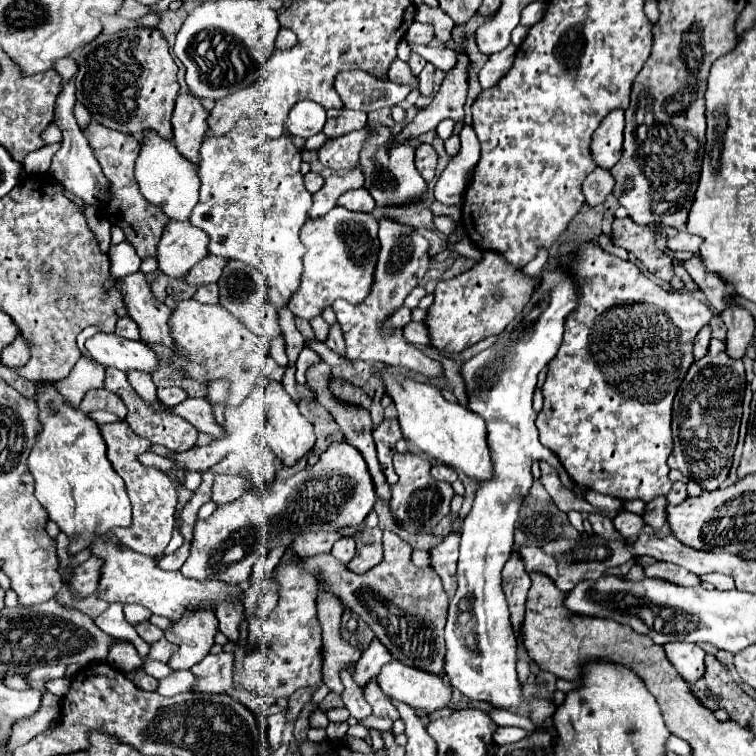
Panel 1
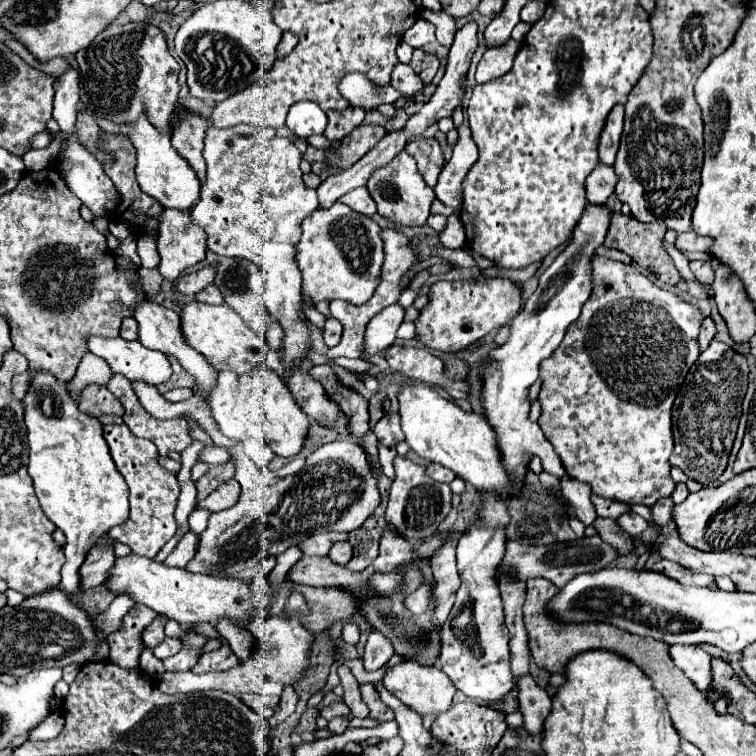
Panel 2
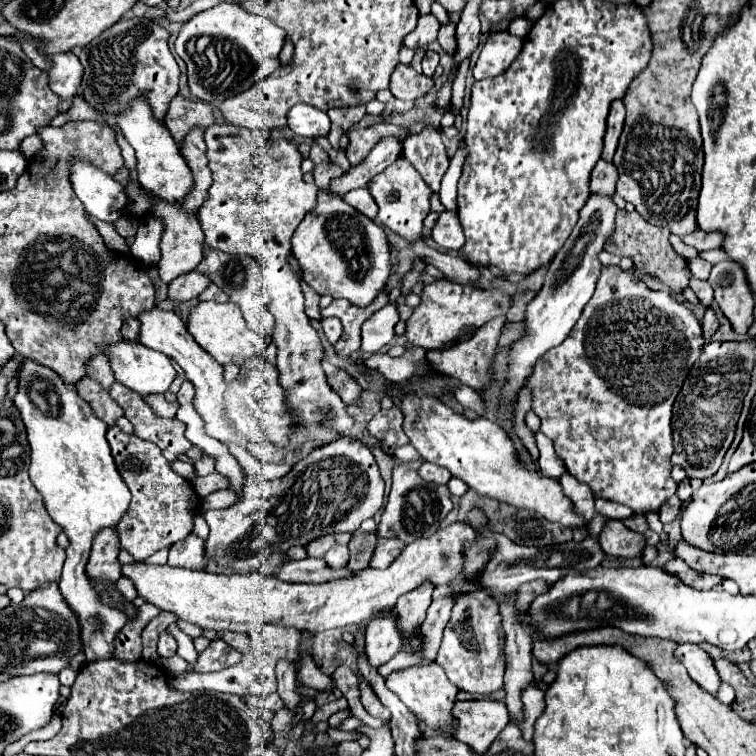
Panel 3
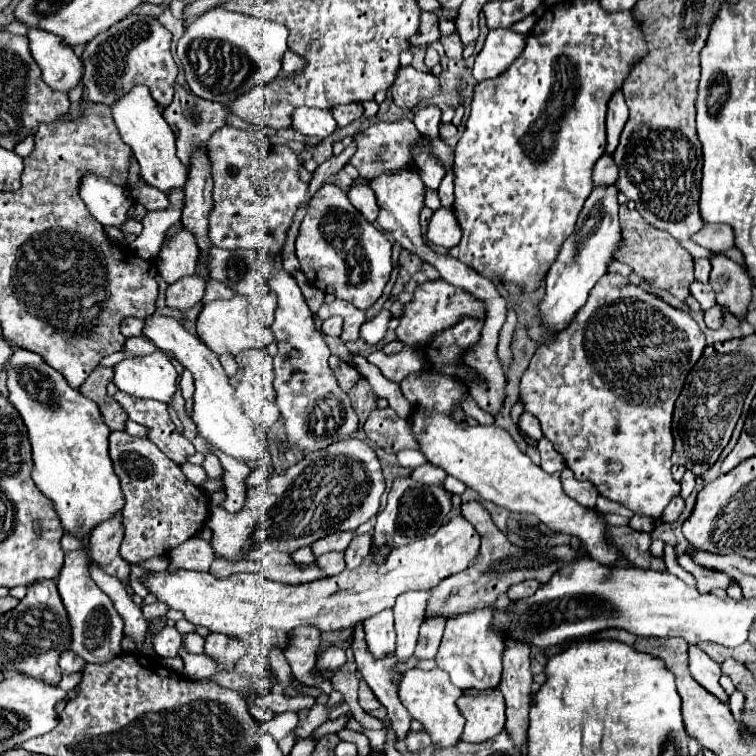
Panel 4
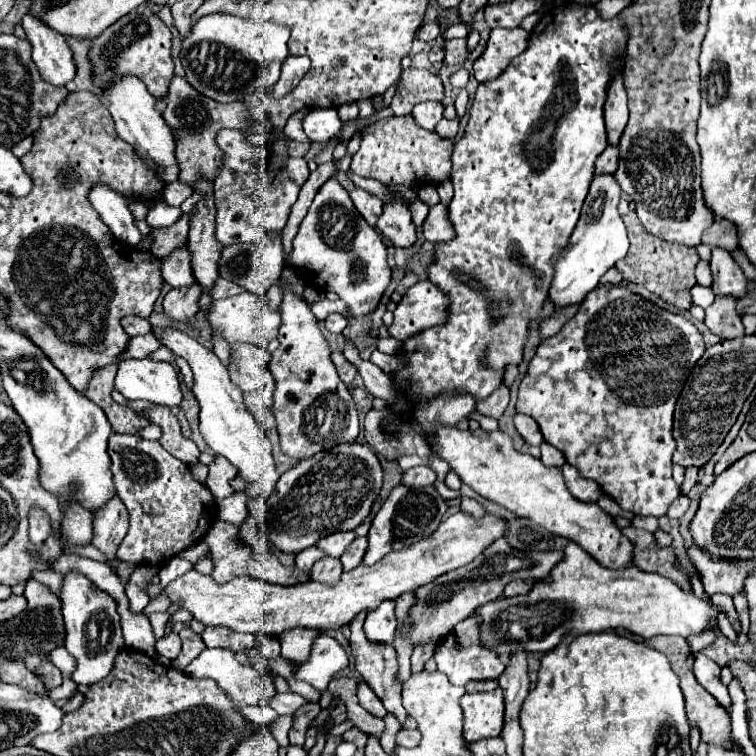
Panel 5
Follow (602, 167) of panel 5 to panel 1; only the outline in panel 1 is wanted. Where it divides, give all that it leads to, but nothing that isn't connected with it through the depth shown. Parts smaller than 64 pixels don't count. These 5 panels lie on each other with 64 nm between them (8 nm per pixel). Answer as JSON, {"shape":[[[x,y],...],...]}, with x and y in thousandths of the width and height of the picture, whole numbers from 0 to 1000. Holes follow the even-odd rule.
{"shape":[[[788,222],[783,225],[775,238],[770,241],[770,257],[778,267],[778,272],[791,272],[799,267],[799,262],[810,254],[812,249],[812,235],[807,233],[804,225]]]}

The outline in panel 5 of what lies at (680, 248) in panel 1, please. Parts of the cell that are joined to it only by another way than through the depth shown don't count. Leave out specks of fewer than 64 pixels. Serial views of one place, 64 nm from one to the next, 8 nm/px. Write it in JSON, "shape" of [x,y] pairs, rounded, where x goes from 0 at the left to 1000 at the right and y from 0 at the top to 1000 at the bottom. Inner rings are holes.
{"shape":[[[944,291],[944,296],[934,302],[934,307],[929,310],[929,323],[942,328],[955,328],[963,333],[974,328],[974,320],[976,320],[974,302],[963,291]]]}

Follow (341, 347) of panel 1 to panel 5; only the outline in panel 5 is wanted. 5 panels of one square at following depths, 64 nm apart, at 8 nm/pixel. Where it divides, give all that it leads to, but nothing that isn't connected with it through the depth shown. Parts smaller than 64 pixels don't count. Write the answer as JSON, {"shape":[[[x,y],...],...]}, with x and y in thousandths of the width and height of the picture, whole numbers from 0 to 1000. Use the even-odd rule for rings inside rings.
{"shape":[[[437,415],[434,423],[429,426],[431,437],[434,439],[442,439],[442,442],[452,442],[455,434],[458,434],[458,421],[452,421],[450,415]]]}

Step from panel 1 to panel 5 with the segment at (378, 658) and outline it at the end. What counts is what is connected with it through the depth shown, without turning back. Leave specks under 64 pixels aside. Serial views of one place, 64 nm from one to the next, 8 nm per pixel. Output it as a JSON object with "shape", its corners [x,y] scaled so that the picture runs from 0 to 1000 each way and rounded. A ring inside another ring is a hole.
{"shape":[[[521,796],[503,799],[495,810],[484,815],[481,823],[481,836],[489,849],[497,852],[519,852],[521,849],[521,833],[524,833],[524,820],[521,820]]]}

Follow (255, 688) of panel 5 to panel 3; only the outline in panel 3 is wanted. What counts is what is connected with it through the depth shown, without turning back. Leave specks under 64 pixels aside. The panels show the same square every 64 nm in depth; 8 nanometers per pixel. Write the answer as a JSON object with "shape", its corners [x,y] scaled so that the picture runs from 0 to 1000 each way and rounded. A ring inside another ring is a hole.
{"shape":[[[233,823],[225,825],[220,833],[222,833],[222,839],[228,839],[228,841],[233,844],[233,849],[235,849],[235,865],[238,865],[243,873],[249,873],[249,876],[251,876],[251,884],[254,884],[254,881],[257,881],[257,873],[259,873],[257,849],[249,844],[246,836],[241,836],[241,833],[235,831]]]}

